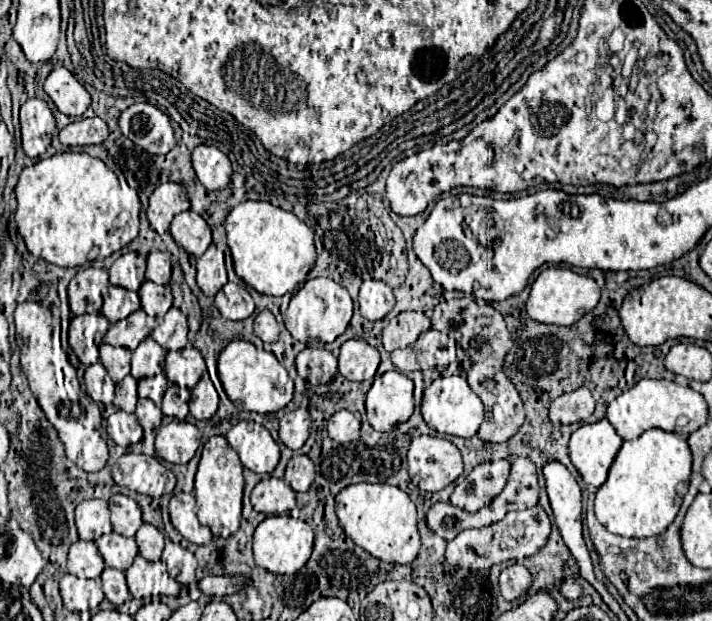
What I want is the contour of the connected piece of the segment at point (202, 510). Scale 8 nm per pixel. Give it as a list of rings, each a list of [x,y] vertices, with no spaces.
[[[214,435],[206,441],[202,449],[202,457],[196,471],[196,505],[198,505],[198,517],[202,525],[208,525],[214,533],[214,537],[230,537],[240,527],[242,517],[242,489],[244,489],[244,475],[242,475],[242,463],[238,453],[228,445],[226,437]]]

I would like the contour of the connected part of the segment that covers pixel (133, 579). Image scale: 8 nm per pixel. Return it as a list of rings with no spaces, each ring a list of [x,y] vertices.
[[[136,557],[126,570],[126,581],[132,597],[150,599],[154,595],[177,596],[187,587],[178,583],[167,573],[162,561],[148,563],[144,557]]]

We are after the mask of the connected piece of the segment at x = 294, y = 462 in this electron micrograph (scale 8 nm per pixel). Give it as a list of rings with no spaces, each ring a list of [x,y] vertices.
[[[294,455],[286,467],[286,483],[294,491],[308,491],[314,481],[314,463],[306,455]]]

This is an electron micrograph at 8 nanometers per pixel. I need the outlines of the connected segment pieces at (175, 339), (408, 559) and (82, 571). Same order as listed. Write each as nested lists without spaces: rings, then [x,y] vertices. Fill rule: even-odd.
[[[172,307],[158,327],[152,331],[152,339],[166,351],[176,351],[188,345],[188,325],[186,325],[186,315],[178,309]]]
[[[356,483],[348,485],[336,495],[336,515],[346,535],[376,559],[386,563],[408,565],[416,559],[420,549],[420,535],[416,527],[416,505],[398,487],[386,483]]]
[[[76,541],[72,545],[68,553],[68,573],[82,579],[96,579],[104,567],[104,559],[92,541]]]

